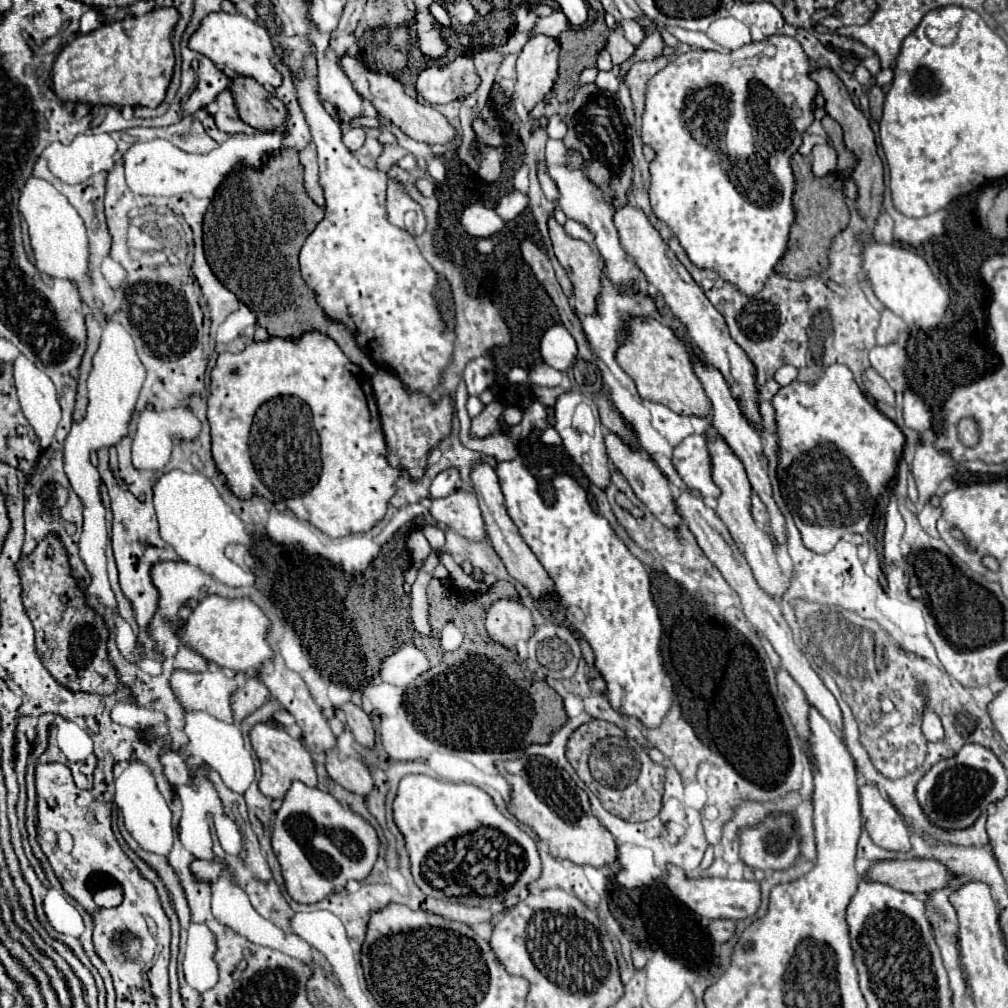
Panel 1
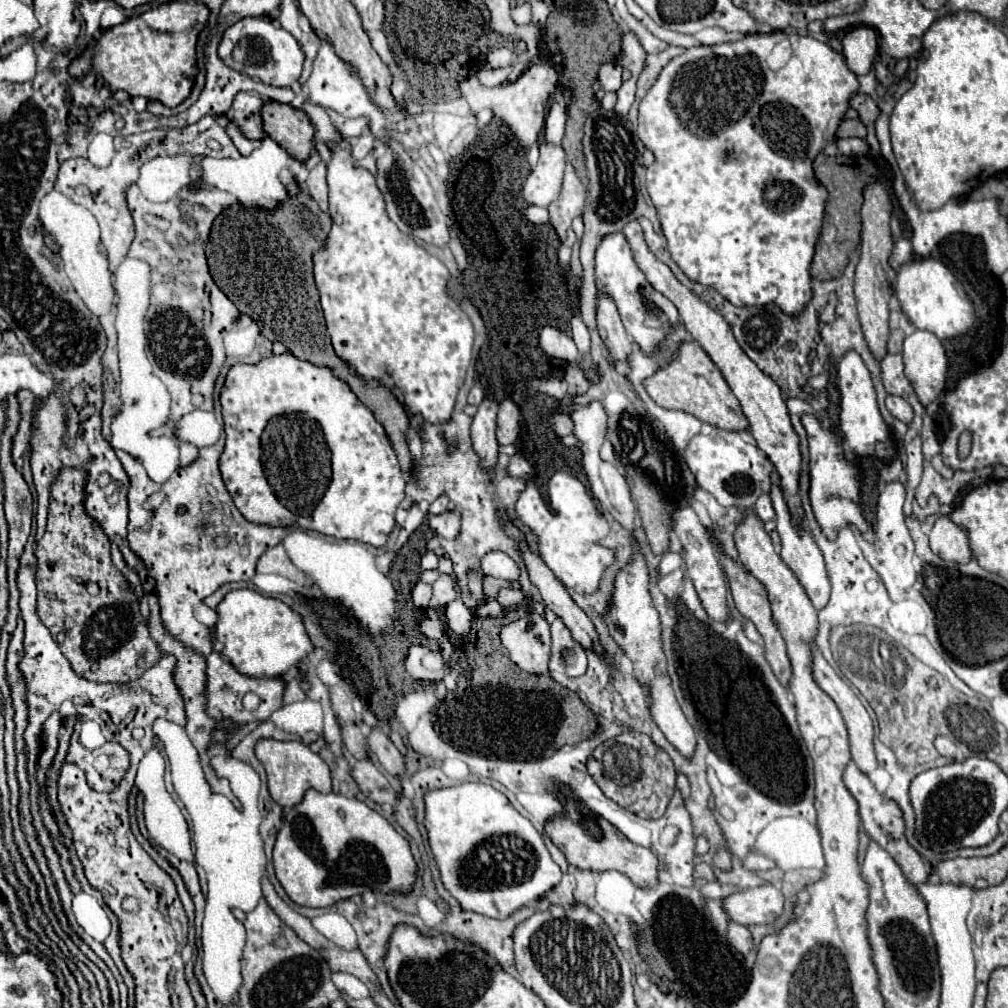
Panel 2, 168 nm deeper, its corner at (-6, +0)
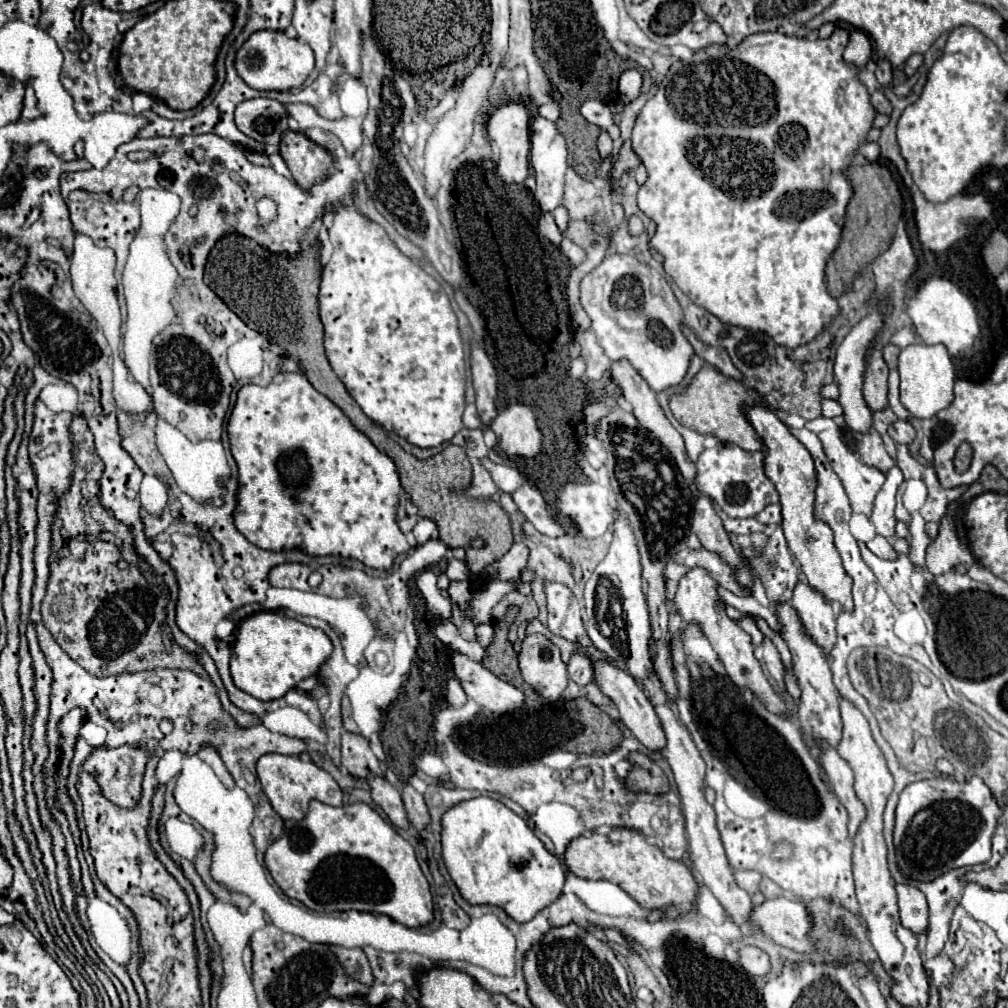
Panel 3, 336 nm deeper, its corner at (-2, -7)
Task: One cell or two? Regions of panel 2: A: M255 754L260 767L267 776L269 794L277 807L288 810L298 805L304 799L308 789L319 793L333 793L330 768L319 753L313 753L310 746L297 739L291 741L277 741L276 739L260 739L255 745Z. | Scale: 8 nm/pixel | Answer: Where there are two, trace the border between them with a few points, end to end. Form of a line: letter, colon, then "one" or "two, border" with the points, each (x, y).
A: one

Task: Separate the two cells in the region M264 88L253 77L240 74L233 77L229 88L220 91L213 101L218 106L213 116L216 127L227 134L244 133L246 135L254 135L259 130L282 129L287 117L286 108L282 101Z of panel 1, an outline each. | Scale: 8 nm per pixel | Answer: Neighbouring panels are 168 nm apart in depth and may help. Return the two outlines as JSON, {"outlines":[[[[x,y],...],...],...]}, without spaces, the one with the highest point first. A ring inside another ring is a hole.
{"outlines":[[[[238,74],[231,79],[229,88],[241,121],[260,131],[282,129],[286,108],[253,77]]],[[[230,88],[220,91],[213,102],[218,106],[218,110],[213,116],[213,119],[216,127],[220,131],[226,132],[227,134],[244,133],[246,135],[254,135],[259,131],[259,129],[251,127],[251,125],[244,123],[238,117]]]]}

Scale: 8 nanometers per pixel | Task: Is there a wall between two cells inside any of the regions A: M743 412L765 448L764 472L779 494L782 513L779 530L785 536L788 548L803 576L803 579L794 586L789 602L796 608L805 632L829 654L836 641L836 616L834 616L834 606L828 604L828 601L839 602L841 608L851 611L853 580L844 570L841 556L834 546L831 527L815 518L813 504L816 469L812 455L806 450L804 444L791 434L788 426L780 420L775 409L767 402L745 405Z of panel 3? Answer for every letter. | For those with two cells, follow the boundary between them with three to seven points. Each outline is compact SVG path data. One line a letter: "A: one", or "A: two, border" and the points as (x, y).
A: two, border (803, 578), (816, 590), (829, 600)

